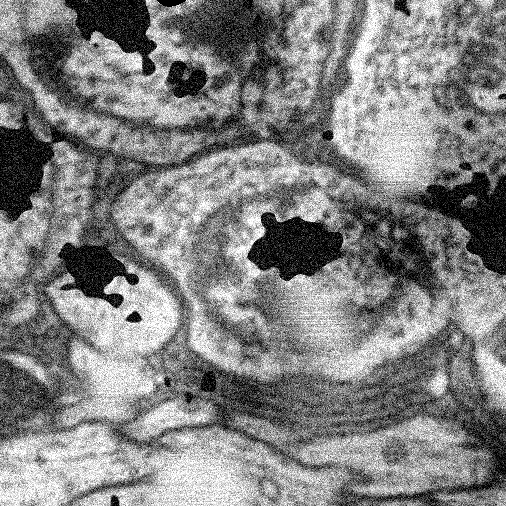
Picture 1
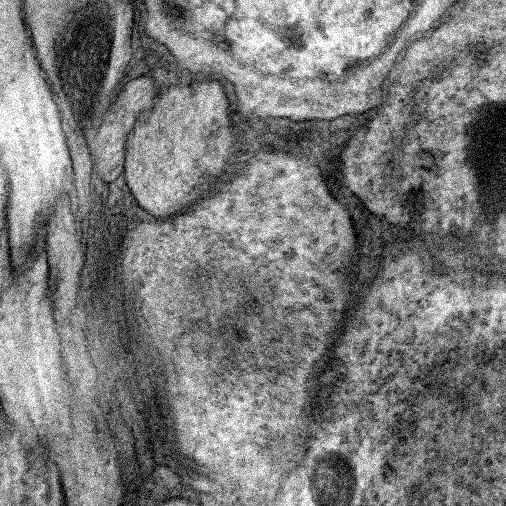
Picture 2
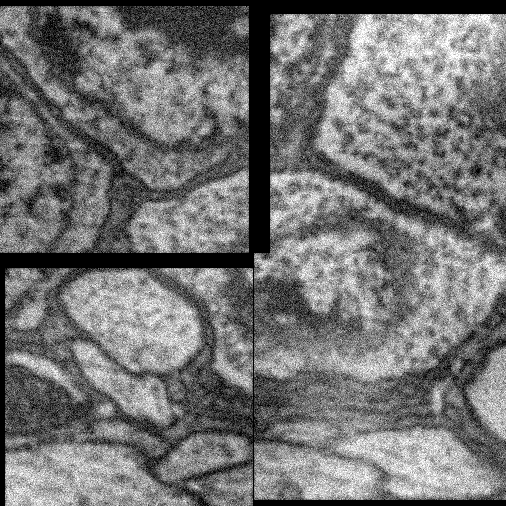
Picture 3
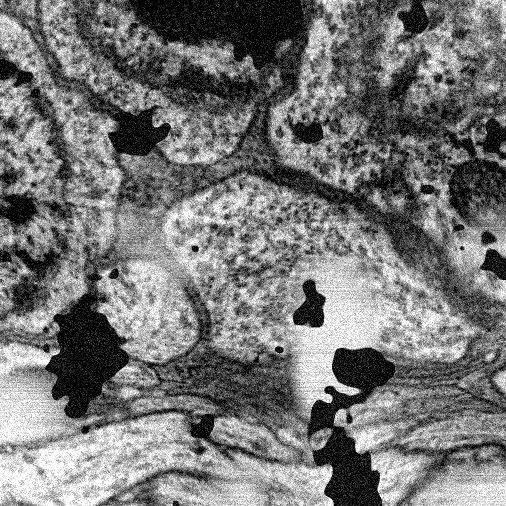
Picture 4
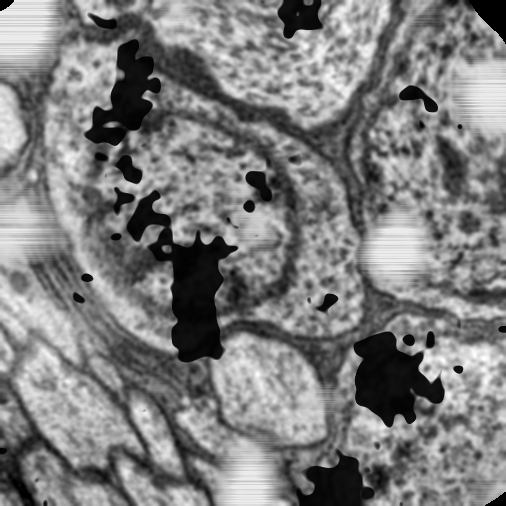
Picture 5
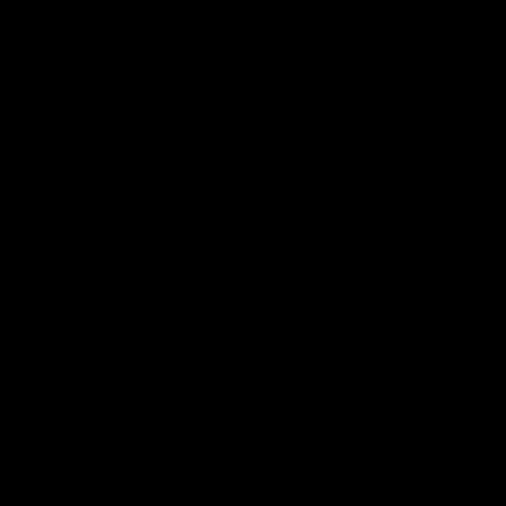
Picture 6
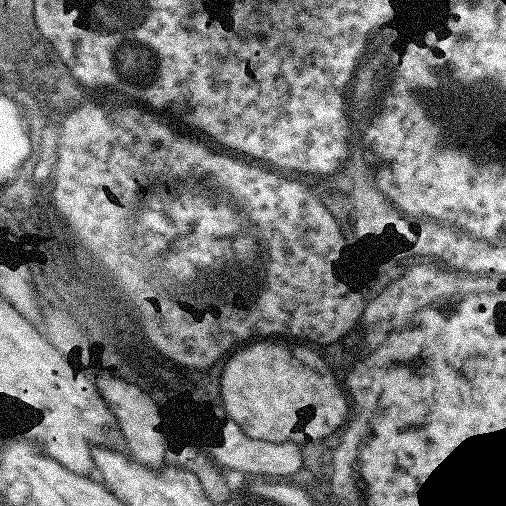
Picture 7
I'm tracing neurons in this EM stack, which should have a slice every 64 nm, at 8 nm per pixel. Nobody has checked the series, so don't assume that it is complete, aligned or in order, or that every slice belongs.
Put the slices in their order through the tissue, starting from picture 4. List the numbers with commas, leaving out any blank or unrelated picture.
4, 2, 7, 3, 1, 5

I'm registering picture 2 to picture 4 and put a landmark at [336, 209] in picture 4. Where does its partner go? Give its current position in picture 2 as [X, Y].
[314, 336]

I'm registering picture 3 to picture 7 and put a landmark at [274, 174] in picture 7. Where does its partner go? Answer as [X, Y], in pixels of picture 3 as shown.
[336, 184]

